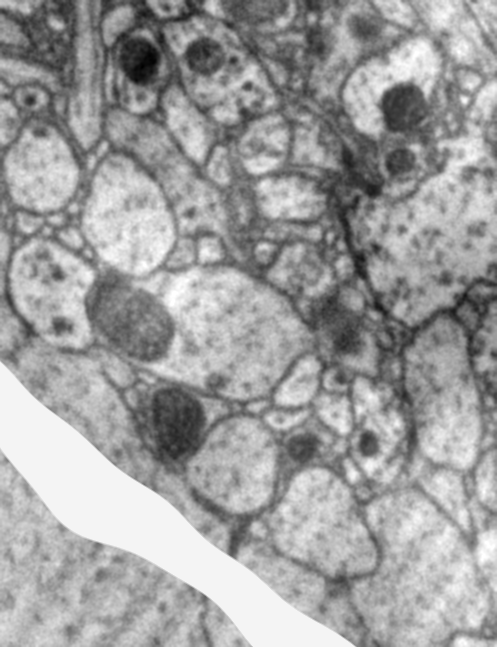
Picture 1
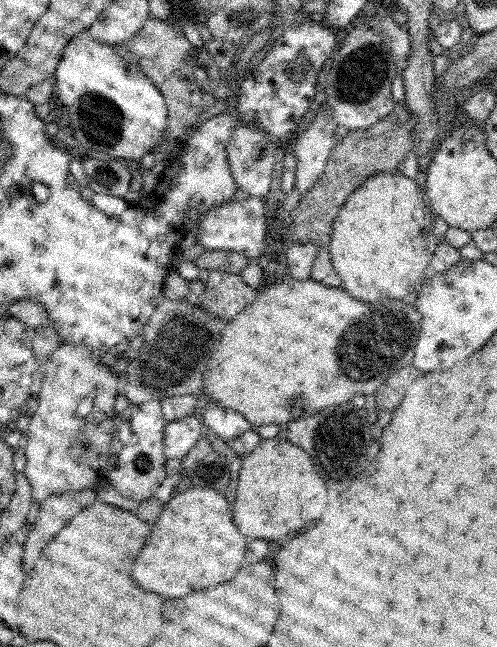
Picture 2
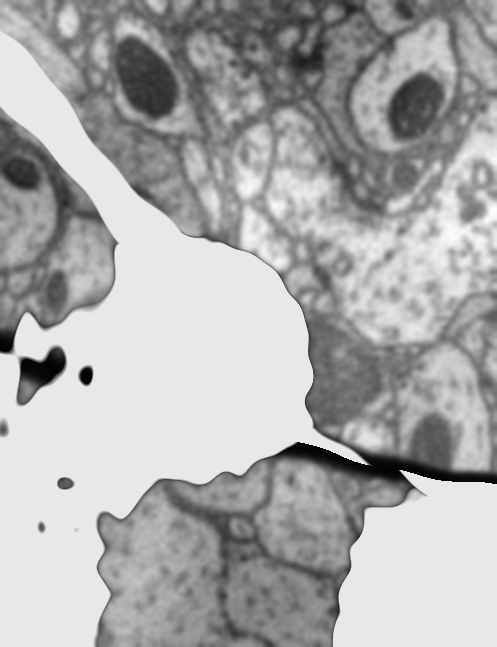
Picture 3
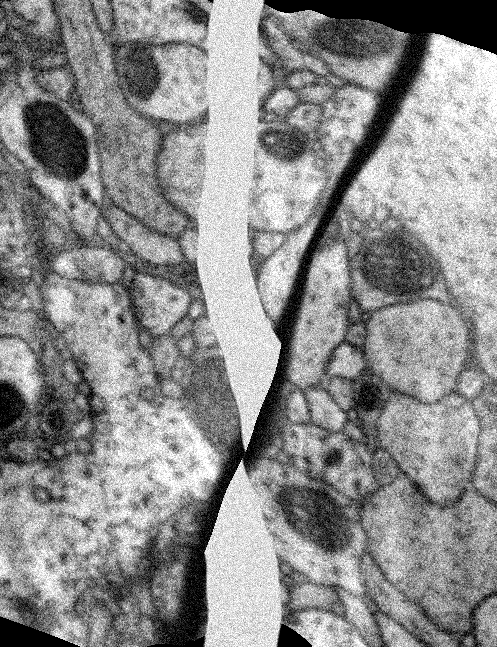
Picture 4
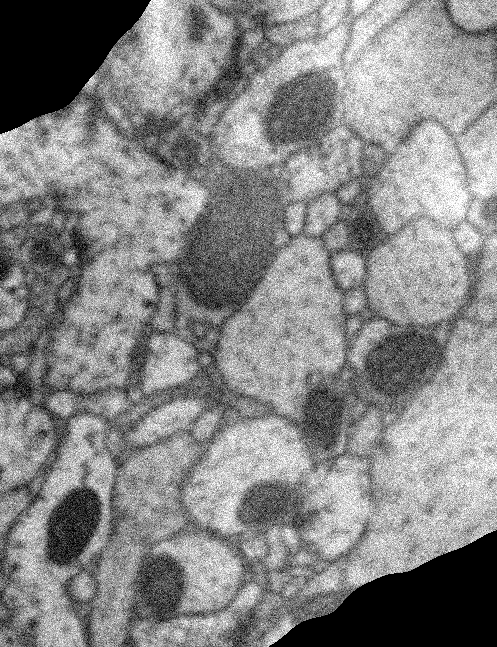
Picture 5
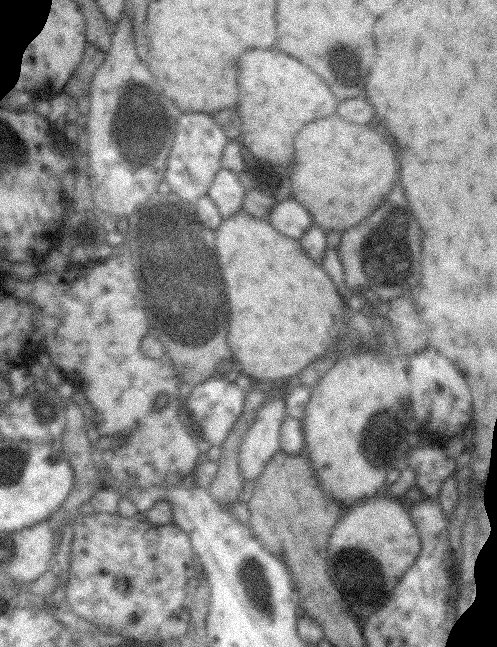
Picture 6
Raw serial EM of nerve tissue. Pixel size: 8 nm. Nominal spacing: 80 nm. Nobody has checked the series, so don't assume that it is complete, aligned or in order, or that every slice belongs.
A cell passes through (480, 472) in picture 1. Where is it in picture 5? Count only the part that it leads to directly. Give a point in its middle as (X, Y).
(331, 15)

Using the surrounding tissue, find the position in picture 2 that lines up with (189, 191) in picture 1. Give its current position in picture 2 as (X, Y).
(317, 204)

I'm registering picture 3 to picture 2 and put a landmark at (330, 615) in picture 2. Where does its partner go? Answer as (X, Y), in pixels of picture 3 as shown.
(162, 602)

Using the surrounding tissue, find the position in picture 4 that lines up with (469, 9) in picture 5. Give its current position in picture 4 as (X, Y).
(495, 614)

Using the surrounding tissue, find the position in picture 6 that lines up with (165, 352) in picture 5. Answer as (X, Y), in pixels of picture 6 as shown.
(206, 401)

